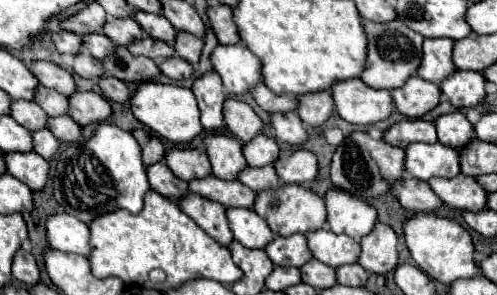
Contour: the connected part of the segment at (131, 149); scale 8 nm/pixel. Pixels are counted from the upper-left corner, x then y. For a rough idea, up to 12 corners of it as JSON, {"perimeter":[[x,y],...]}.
{"perimeter":[[100,122],[50,164],[60,210],[86,224],[138,214],[150,190],[138,142]]}

